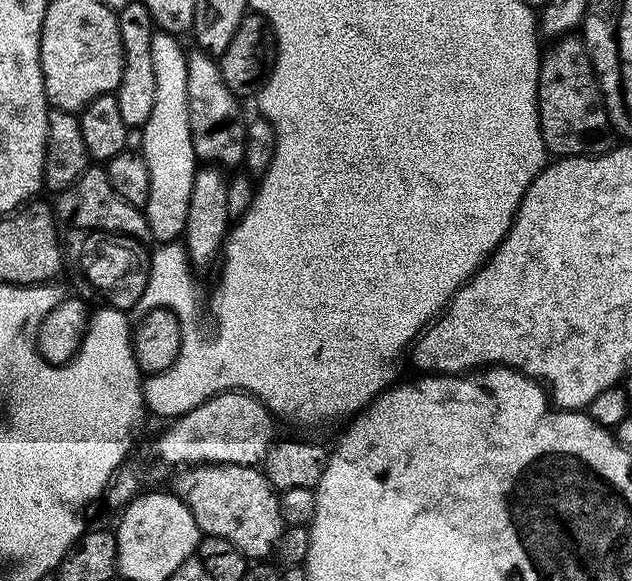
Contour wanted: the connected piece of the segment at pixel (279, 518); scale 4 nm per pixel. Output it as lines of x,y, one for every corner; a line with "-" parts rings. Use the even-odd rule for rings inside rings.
193,465
177,473
180,474
176,477
174,492
184,500
186,507
190,507
201,534
221,537
234,543
234,547
238,547
238,551
242,551
249,559
268,559
275,554
286,526
280,493
269,483
263,471
250,465

